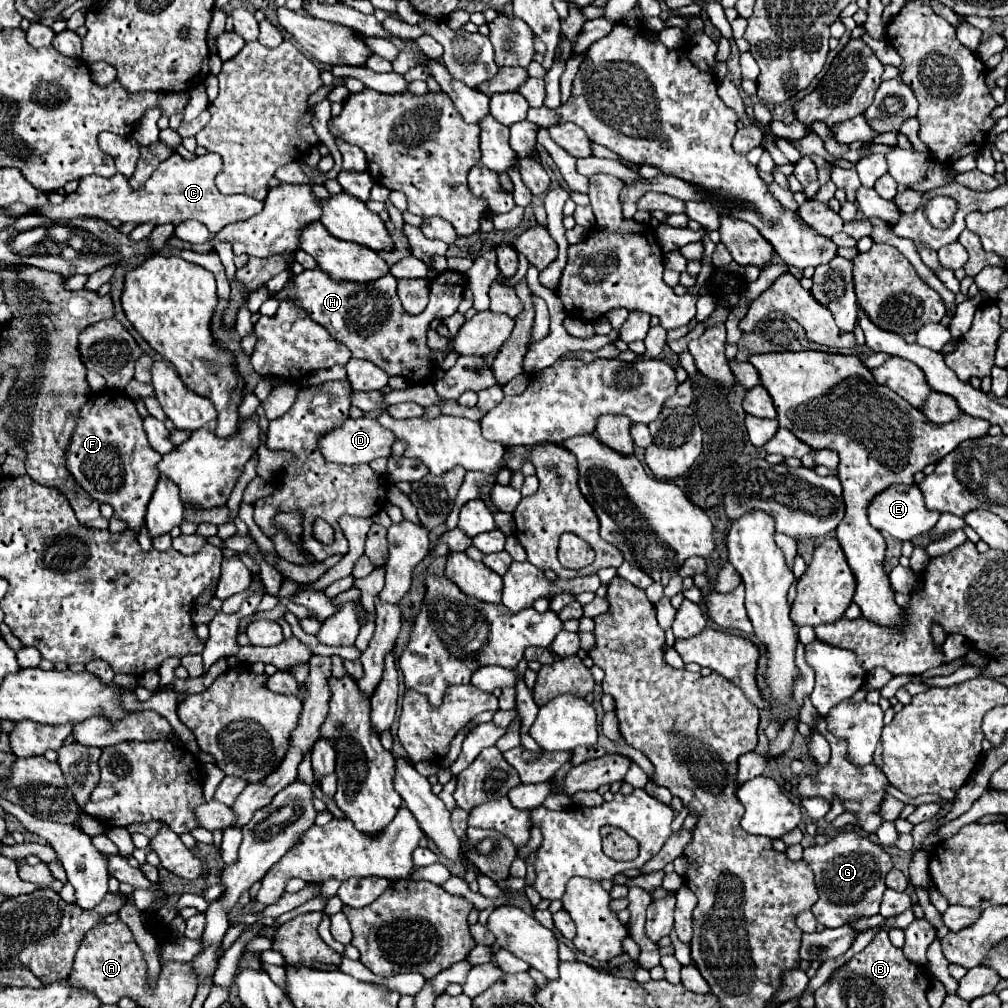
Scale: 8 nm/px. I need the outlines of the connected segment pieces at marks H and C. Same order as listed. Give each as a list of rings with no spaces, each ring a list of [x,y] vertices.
[[[306,269],[296,275],[294,283],[286,283],[282,293],[276,295],[278,301],[294,299],[302,305],[314,321],[326,327],[326,331],[340,343],[344,343],[352,357],[368,359],[384,369],[388,375],[400,375],[410,383],[430,383],[434,377],[434,363],[430,361],[430,347],[426,345],[426,333],[434,319],[446,319],[458,311],[464,291],[464,275],[456,271],[444,271],[432,279],[430,303],[418,313],[410,315],[404,311],[396,295],[396,277],[390,273],[368,283],[356,281],[336,281],[322,269]]]
[[[206,153],[192,161],[196,161],[196,169],[184,163],[162,163],[152,173],[152,177],[144,183],[142,195],[132,195],[128,179],[120,173],[114,173],[114,177],[108,177],[108,179],[100,175],[88,175],[80,179],[78,189],[66,195],[66,199],[60,205],[46,203],[42,207],[28,207],[24,203],[12,203],[4,207],[4,213],[12,217],[38,213],[52,221],[74,219],[74,217],[96,217],[102,221],[112,221],[116,217],[122,223],[130,221],[130,215],[132,215],[132,219],[138,223],[154,221],[156,225],[164,225],[164,223],[178,225],[186,219],[196,219],[204,223],[212,235],[216,235],[220,229],[224,229],[224,225],[250,219],[252,215],[264,209],[264,201],[256,201],[244,195],[222,195],[216,189],[214,179],[216,179],[216,173],[220,173],[220,157],[216,153]]]

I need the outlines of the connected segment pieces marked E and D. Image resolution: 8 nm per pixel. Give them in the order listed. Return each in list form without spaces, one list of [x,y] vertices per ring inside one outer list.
[[[914,483],[914,485],[892,485],[892,487],[888,487],[884,493],[878,493],[878,495],[874,497],[874,501],[870,503],[868,517],[870,517],[870,523],[872,523],[878,531],[886,531],[886,533],[890,533],[894,539],[898,539],[898,541],[912,541],[912,539],[916,539],[918,535],[930,531],[930,529],[938,523],[940,513],[926,509],[924,497],[922,497],[918,485]]]
[[[360,417],[360,419],[348,419],[340,429],[326,433],[320,439],[320,449],[326,461],[342,463],[342,465],[356,465],[356,463],[370,463],[378,457],[390,457],[394,441],[396,441],[394,433],[390,429],[384,429],[376,419]]]

